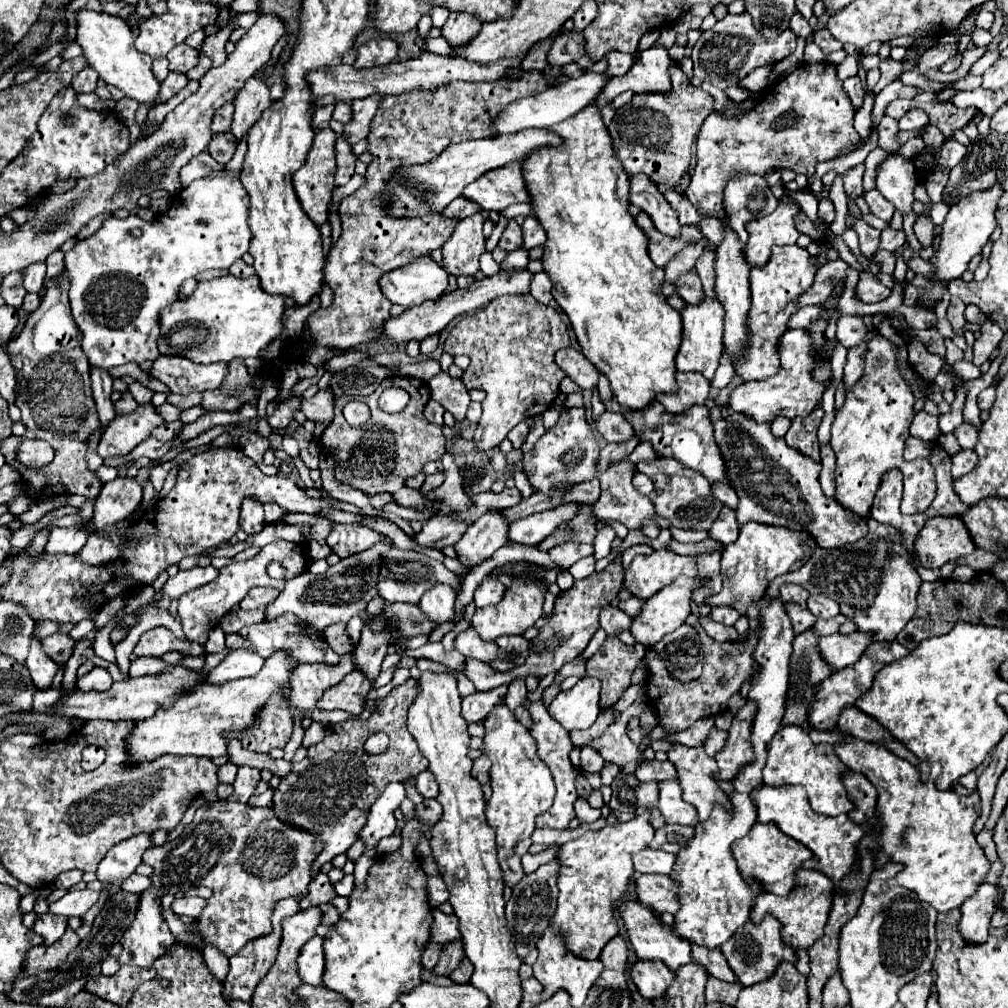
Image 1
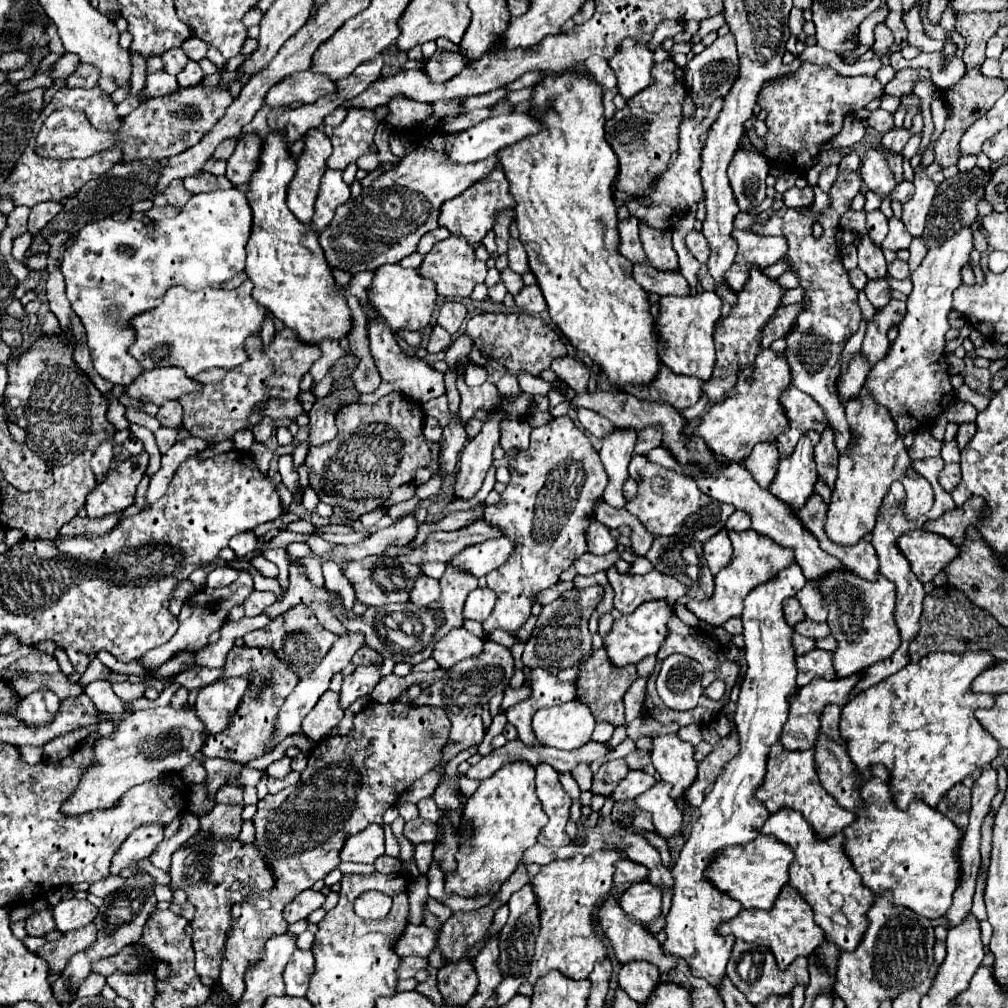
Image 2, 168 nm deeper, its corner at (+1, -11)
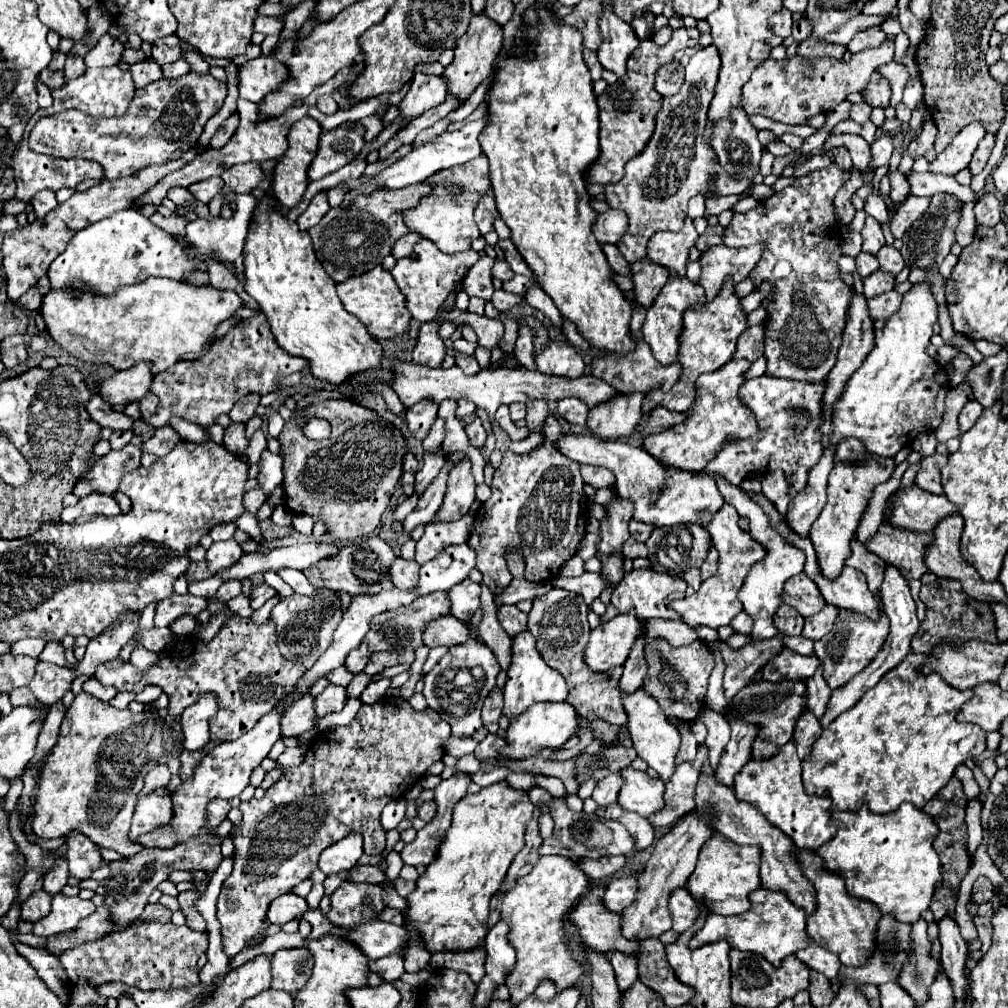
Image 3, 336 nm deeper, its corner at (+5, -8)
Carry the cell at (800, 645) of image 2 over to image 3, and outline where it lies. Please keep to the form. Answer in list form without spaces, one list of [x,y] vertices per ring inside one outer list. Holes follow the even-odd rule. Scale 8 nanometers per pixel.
[[[780,635],[766,639],[766,641],[750,641],[742,649],[730,649],[726,643],[720,645],[726,671],[724,671],[724,695],[730,701],[744,685],[750,683],[752,675],[768,661],[772,659],[778,651],[782,649]],[[762,655],[762,661],[760,661]]]

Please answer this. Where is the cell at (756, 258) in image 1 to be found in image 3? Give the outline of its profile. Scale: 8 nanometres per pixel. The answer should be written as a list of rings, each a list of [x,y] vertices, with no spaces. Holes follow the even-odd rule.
[[[726,245],[708,247],[698,259],[702,265],[702,275],[698,283],[706,291],[706,301],[712,301],[718,295],[726,277],[730,277],[734,285],[746,279],[748,273],[758,263],[760,253],[762,253],[760,245],[744,249],[732,249]]]

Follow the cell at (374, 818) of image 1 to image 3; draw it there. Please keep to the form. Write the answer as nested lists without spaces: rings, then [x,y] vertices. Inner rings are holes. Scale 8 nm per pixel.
[[[352,833],[352,835],[344,837],[344,839],[340,839],[338,843],[330,845],[320,855],[320,867],[318,869],[326,877],[330,877],[330,875],[334,875],[338,871],[348,871],[348,869],[352,869],[358,863],[362,853],[364,853],[362,837],[358,833]]]

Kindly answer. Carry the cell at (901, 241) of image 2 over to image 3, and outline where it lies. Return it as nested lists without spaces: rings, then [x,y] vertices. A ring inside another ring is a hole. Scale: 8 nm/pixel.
[[[910,195],[910,197],[898,207],[896,215],[894,215],[892,221],[890,221],[890,229],[892,229],[894,237],[900,239],[900,237],[906,233],[906,229],[908,229],[916,219],[920,219],[920,213],[926,213],[926,211],[928,211],[928,207],[930,207],[930,197],[914,197],[914,195]]]

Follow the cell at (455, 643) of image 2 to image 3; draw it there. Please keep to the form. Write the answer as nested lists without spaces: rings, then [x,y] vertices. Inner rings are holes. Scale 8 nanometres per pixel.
[[[442,615],[440,619],[428,623],[428,627],[424,629],[424,645],[428,647],[438,647],[438,645],[460,645],[464,641],[468,641],[468,627],[466,623],[460,623],[454,615]]]

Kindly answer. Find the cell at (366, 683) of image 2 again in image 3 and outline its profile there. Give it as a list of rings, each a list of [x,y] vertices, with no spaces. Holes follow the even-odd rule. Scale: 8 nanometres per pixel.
[[[328,685],[320,695],[316,695],[316,717],[324,717],[328,713],[340,711],[344,707],[346,701],[346,689],[344,687],[336,687],[336,685]]]

